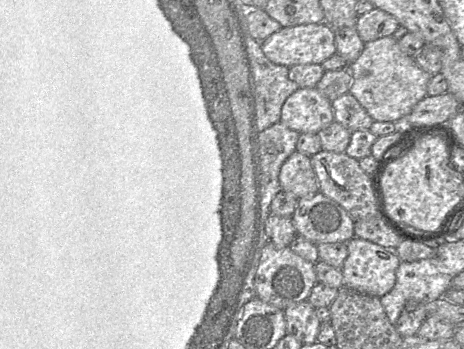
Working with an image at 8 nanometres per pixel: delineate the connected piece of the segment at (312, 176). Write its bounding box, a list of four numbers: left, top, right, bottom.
[279,152,318,198]

